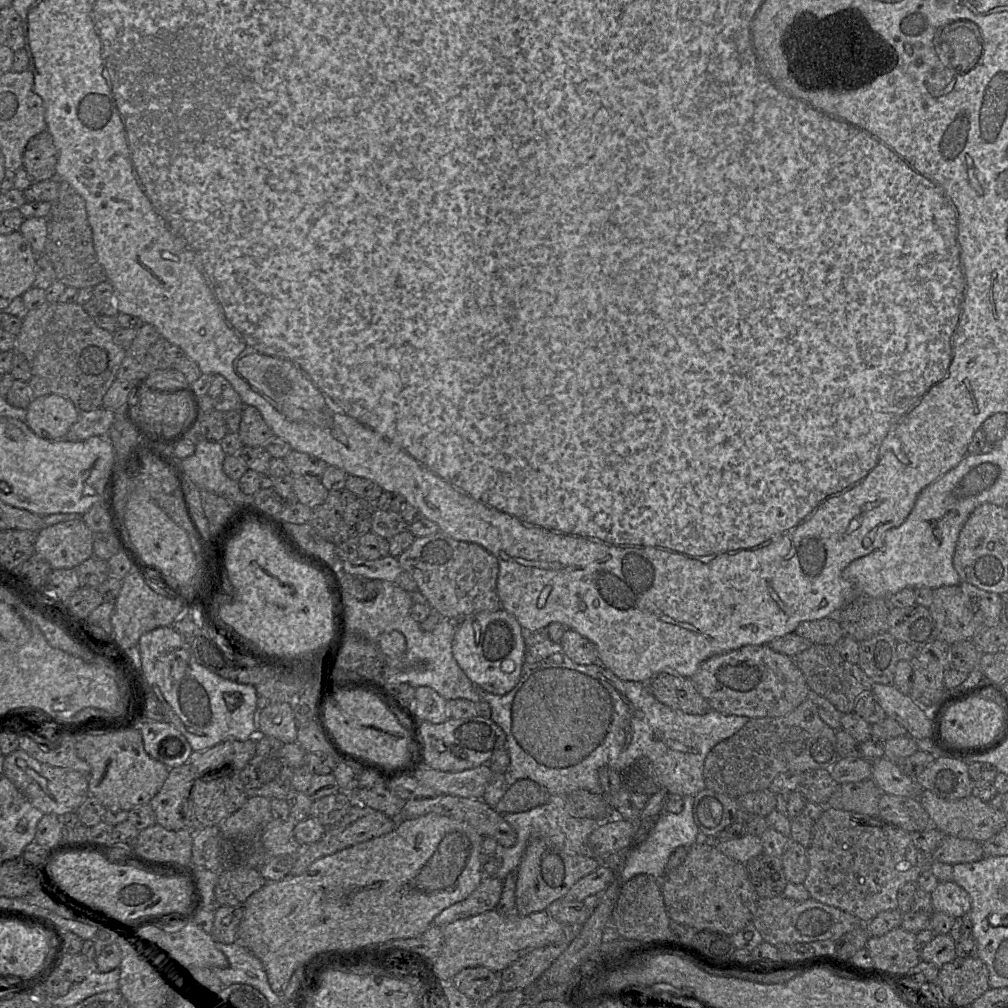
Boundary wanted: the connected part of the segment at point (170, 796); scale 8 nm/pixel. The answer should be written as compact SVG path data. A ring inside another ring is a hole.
M190 763L174 767L159 792L151 800L156 823L169 830L188 828L188 818L183 816L183 805L190 796L195 782L195 768Z

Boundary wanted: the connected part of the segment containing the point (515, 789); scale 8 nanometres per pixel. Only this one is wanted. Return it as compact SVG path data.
M530 779L510 781L503 797L494 807L495 811L503 815L510 812L524 812L545 804L549 800L547 790Z

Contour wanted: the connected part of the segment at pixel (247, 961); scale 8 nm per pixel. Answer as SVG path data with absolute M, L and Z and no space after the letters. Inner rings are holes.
M215 942L215 945L229 962L227 968L217 971L217 976L224 987L247 984L260 991L270 1006L284 1005L282 996L271 989L262 962L252 952L239 942L232 944Z

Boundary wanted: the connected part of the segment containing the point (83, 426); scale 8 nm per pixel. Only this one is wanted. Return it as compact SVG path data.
M100 407L92 411L79 411L77 421L65 436L68 441L84 441L93 436L107 437L115 411Z

